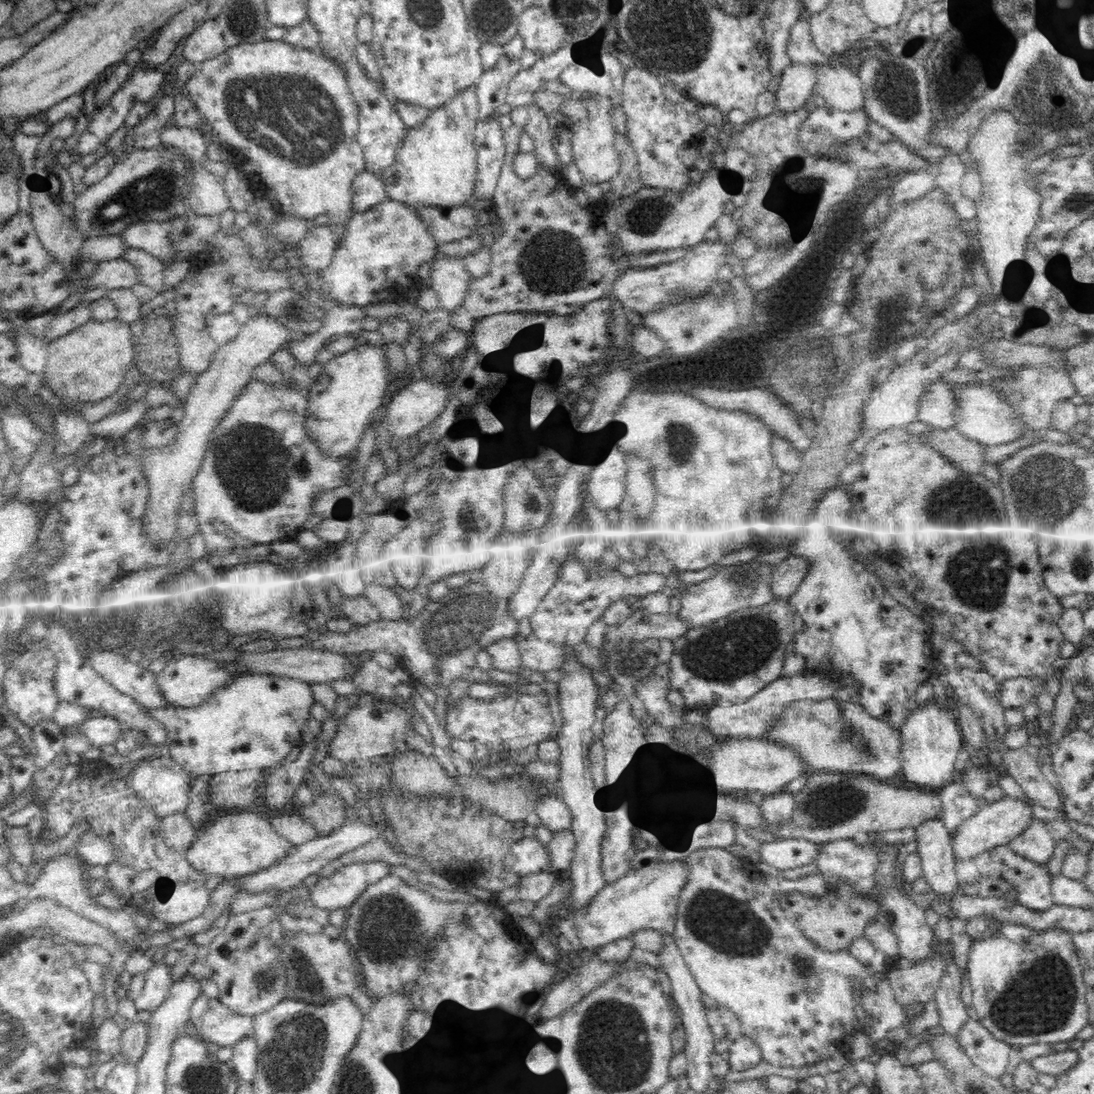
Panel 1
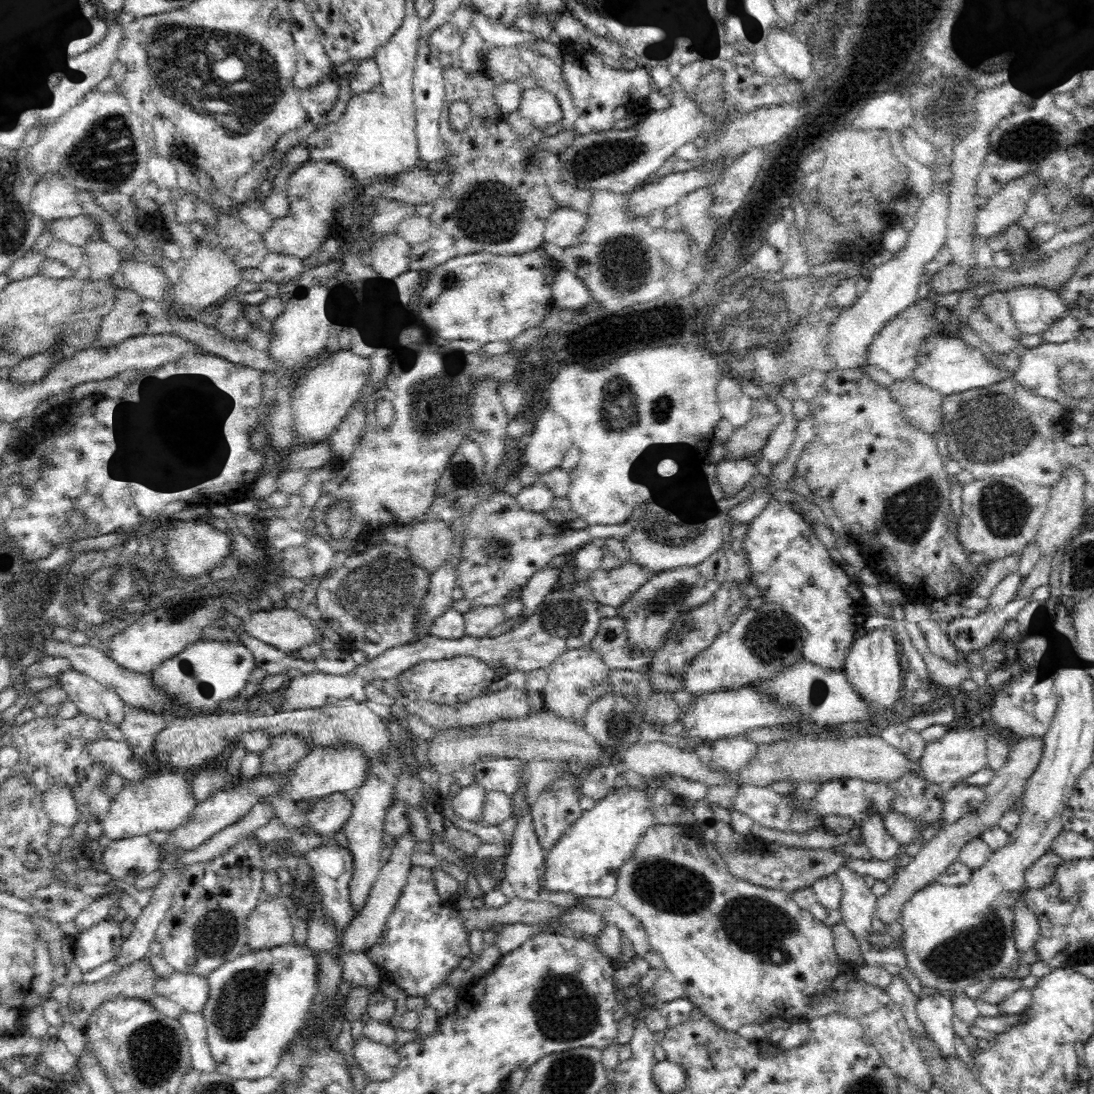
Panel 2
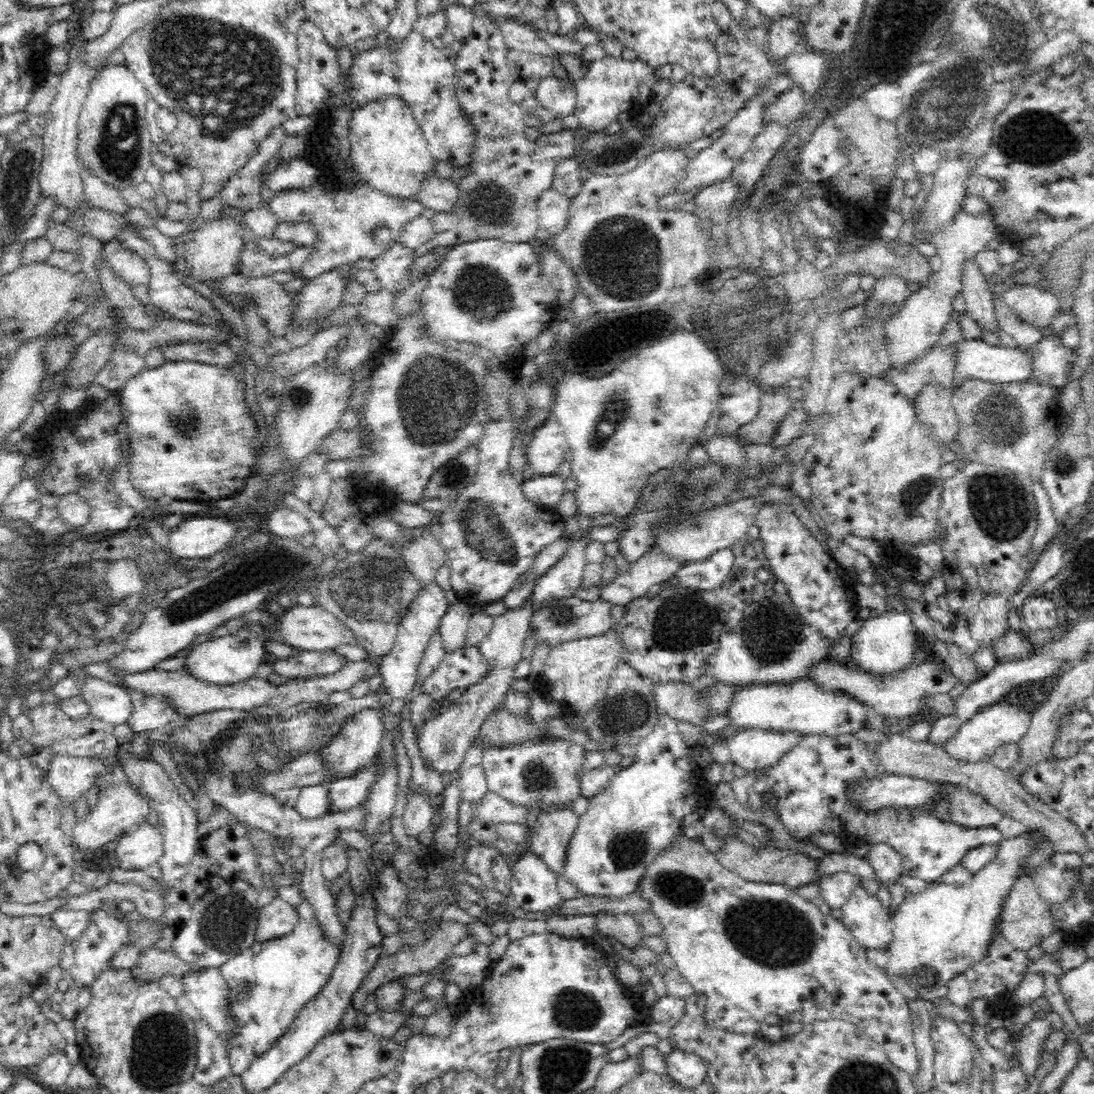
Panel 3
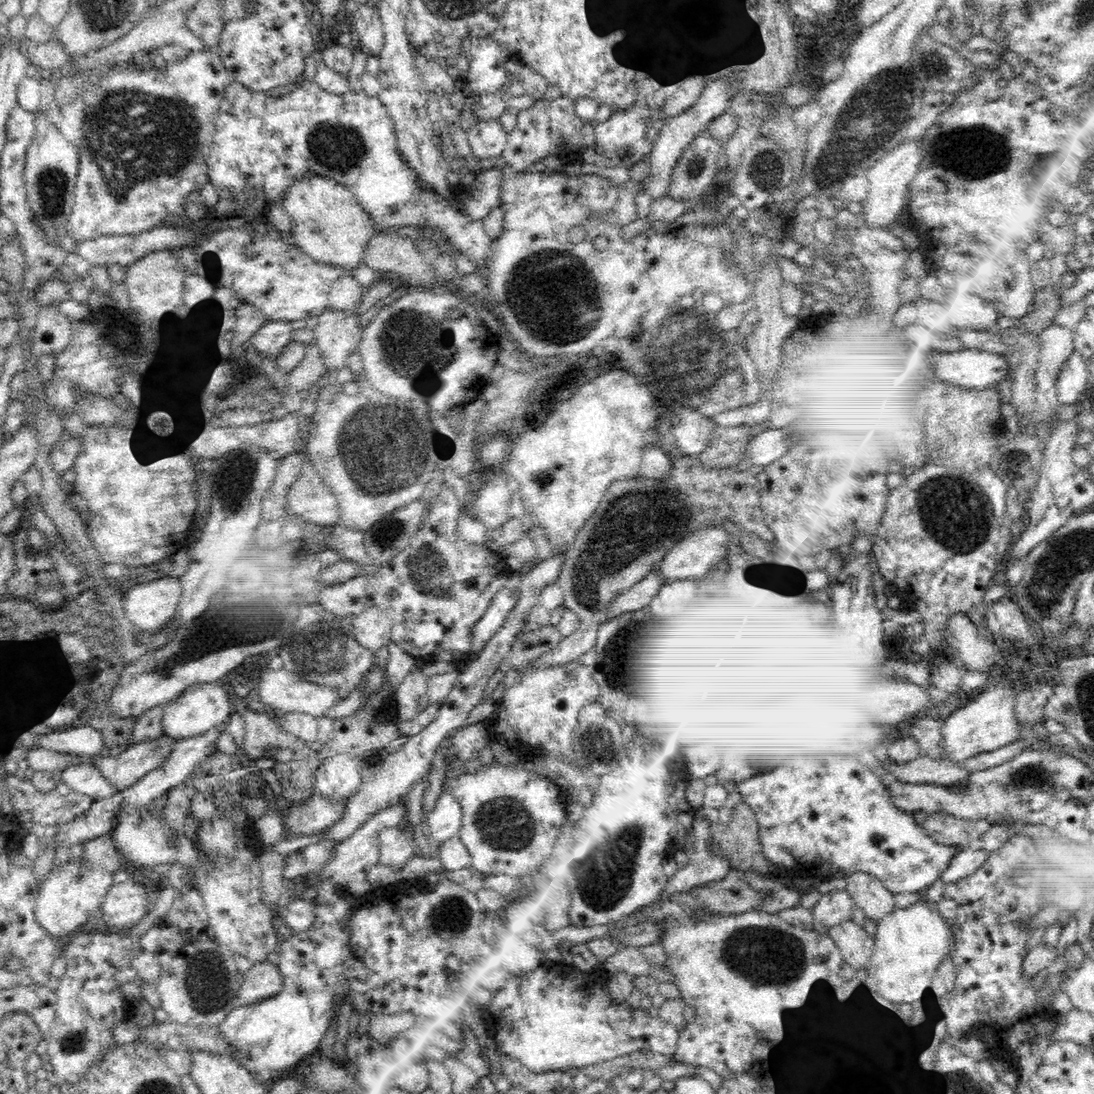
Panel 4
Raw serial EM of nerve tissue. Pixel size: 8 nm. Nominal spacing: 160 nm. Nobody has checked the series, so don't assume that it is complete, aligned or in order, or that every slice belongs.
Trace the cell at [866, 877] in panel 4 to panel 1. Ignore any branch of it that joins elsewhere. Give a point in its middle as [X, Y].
[935, 846]

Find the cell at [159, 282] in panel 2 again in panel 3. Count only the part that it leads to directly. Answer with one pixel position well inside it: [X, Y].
[132, 268]

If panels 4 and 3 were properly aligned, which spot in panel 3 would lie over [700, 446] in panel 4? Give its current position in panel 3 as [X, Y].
[757, 410]

